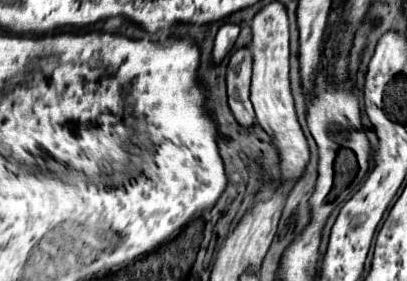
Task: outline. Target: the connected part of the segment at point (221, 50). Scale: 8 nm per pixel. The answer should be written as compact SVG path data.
M223 24L215 36L215 48L213 48L213 62L219 64L229 50L233 48L235 40L239 36L239 26L237 24Z

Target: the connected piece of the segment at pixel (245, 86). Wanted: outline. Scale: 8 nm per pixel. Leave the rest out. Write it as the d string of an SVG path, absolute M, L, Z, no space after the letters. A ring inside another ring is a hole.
M243 46L229 56L229 66L227 66L229 108L241 128L251 128L255 124L255 112L249 100L251 62L253 62L251 52L247 46Z

